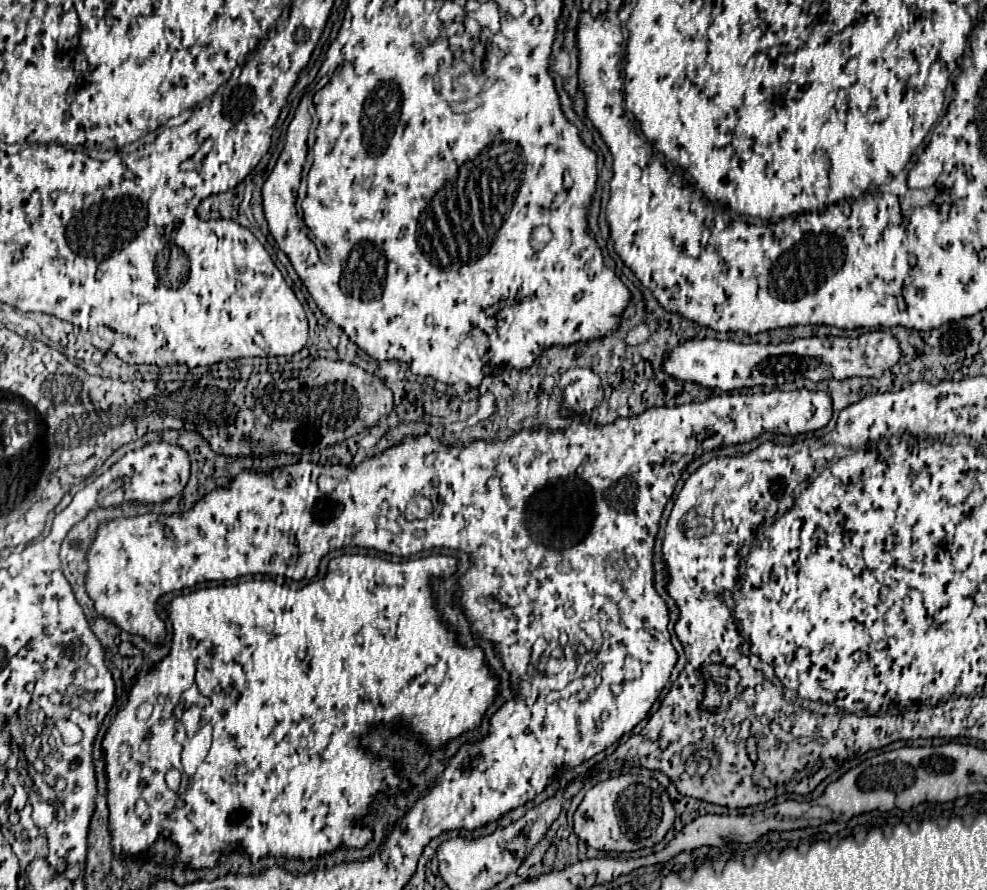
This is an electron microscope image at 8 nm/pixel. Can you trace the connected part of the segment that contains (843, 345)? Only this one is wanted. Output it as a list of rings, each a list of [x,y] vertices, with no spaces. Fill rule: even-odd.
[[[869,332],[859,338],[821,338],[821,346],[821,358],[829,362],[833,380],[845,380],[851,376],[881,376],[901,358],[897,340],[887,332]]]

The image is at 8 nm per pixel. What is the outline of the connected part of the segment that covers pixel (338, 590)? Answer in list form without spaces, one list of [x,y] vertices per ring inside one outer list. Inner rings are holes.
[[[339,556],[329,562],[329,574],[317,582],[311,582],[299,590],[291,590],[289,586],[279,586],[273,580],[249,580],[249,582],[239,582],[239,584],[221,584],[215,588],[203,588],[185,596],[177,596],[169,604],[169,618],[173,624],[173,642],[171,642],[171,654],[159,662],[153,670],[139,674],[135,686],[129,692],[129,700],[125,706],[117,712],[117,716],[111,722],[109,732],[103,738],[103,750],[105,750],[105,762],[107,762],[107,804],[109,804],[109,828],[113,828],[113,848],[125,856],[135,856],[139,852],[149,852],[149,848],[155,848],[155,842],[167,838],[173,842],[177,850],[177,860],[185,862],[189,868],[213,868],[217,866],[217,858],[223,852],[229,852],[233,844],[241,842],[243,850],[251,856],[251,860],[257,860],[261,856],[273,854],[273,856],[287,856],[287,858],[319,858],[325,852],[333,850],[339,844],[363,848],[371,840],[371,830],[367,828],[353,828],[351,822],[355,818],[361,818],[371,804],[371,798],[379,790],[387,790],[387,794],[399,792],[407,788],[407,782],[403,782],[393,766],[389,762],[375,762],[367,754],[361,752],[359,741],[362,734],[366,733],[369,727],[383,722],[379,714],[388,716],[389,723],[394,720],[407,722],[417,736],[427,742],[429,746],[437,748],[443,742],[457,738],[459,734],[479,726],[485,710],[491,706],[495,694],[497,694],[497,680],[489,674],[485,660],[483,660],[483,650],[481,648],[461,648],[457,646],[455,638],[439,620],[439,612],[433,610],[433,600],[431,600],[431,588],[429,588],[429,576],[449,576],[455,572],[457,560],[449,556],[429,556],[429,558],[417,558],[417,560],[407,560],[407,562],[391,562],[385,558],[377,556]],[[199,672],[203,674],[203,686],[201,694],[205,694],[211,704],[203,708],[205,720],[213,726],[213,744],[211,750],[205,758],[205,762],[197,768],[193,776],[183,774],[181,788],[177,792],[167,790],[165,784],[165,772],[171,768],[181,768],[181,752],[183,746],[175,740],[175,726],[177,718],[173,714],[175,706],[179,704],[179,696],[183,694],[183,676],[193,676]],[[149,702],[153,706],[153,714],[147,720],[137,718],[137,708]],[[127,744],[131,746],[131,758],[129,762],[119,762],[119,748]],[[137,800],[145,800],[149,804],[149,820],[141,820],[135,814],[135,804]]]

